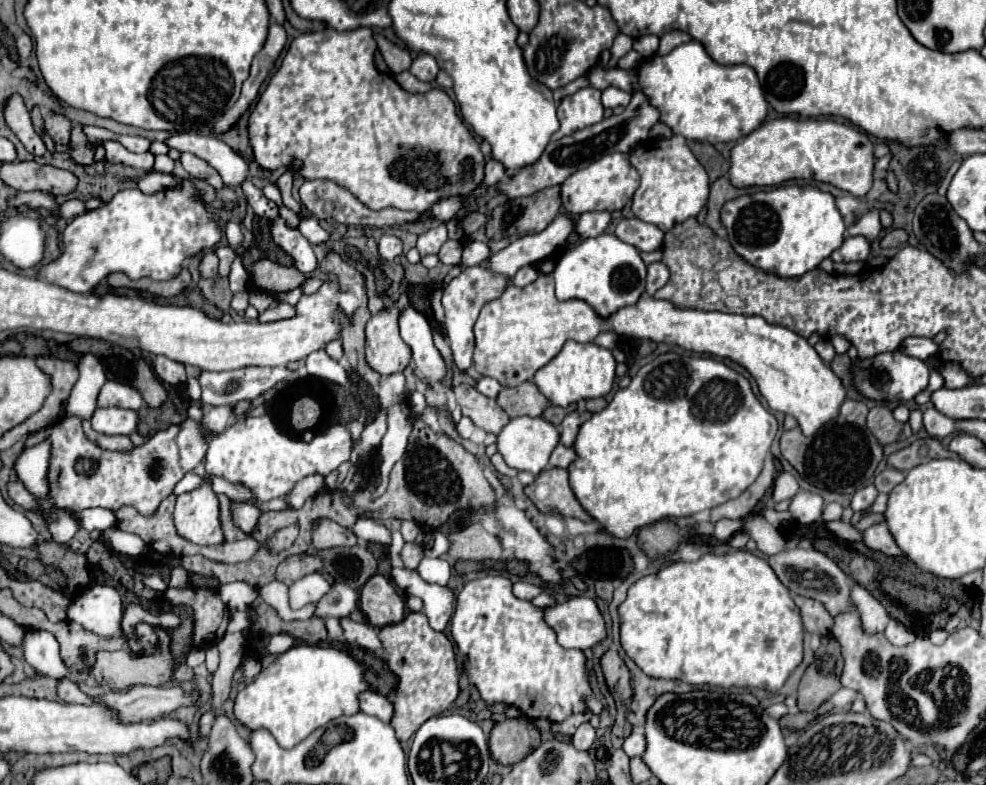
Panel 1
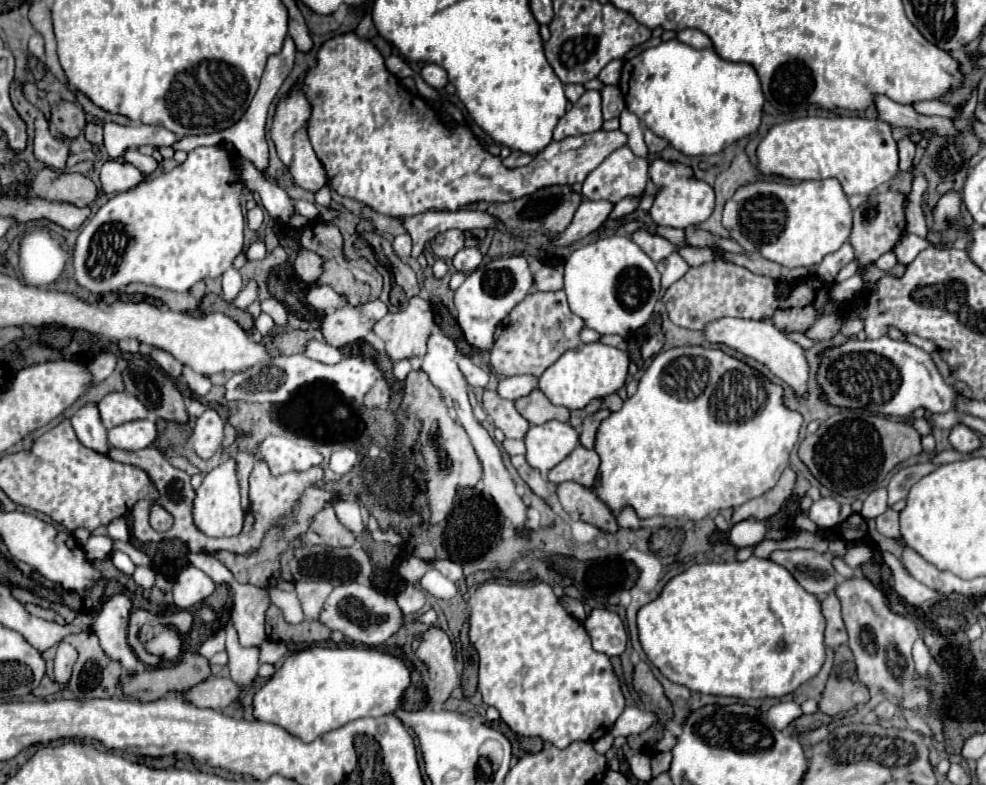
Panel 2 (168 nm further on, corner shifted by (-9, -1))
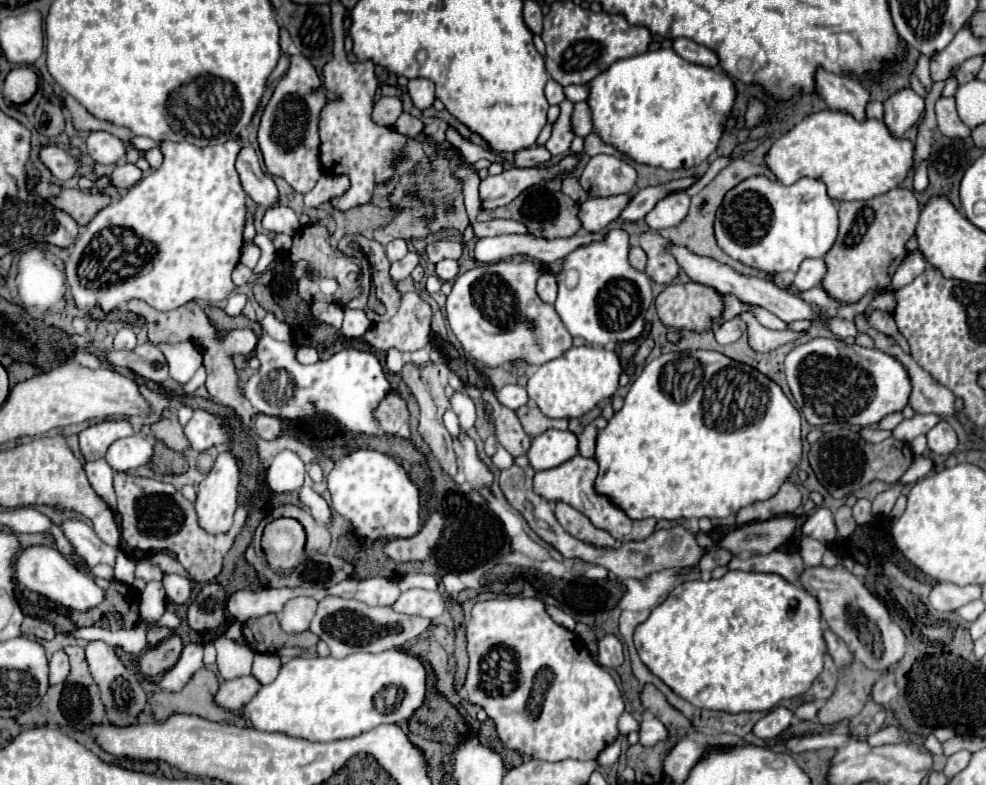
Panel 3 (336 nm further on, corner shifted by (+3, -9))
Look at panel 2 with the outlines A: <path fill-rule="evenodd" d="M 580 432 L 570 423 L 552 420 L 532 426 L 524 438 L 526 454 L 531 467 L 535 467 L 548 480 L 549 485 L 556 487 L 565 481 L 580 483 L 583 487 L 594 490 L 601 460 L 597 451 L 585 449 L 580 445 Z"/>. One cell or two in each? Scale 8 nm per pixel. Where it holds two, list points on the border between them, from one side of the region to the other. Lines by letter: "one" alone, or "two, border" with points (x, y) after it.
A: two, border (579, 445), (561, 460), (544, 476)

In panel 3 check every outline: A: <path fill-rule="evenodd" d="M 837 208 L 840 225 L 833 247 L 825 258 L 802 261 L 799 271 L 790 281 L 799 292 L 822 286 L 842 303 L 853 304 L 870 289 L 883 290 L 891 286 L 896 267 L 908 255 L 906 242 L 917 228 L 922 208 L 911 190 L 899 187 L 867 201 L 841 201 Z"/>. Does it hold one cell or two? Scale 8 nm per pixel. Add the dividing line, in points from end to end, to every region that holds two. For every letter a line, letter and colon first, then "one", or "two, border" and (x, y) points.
A: two, border (824, 258), (826, 273), (822, 279), (822, 285)

